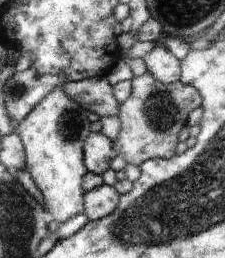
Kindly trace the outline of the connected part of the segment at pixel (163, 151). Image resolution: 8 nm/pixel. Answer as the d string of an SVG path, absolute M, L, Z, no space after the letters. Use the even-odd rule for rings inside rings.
M149 71L142 76L133 77L131 84L129 98L119 105L117 117L121 130L112 142L113 154L121 156L126 164L135 166L152 158L172 159L179 142L179 130L187 124L189 114L201 104L200 91L180 80L176 83L162 83Z

